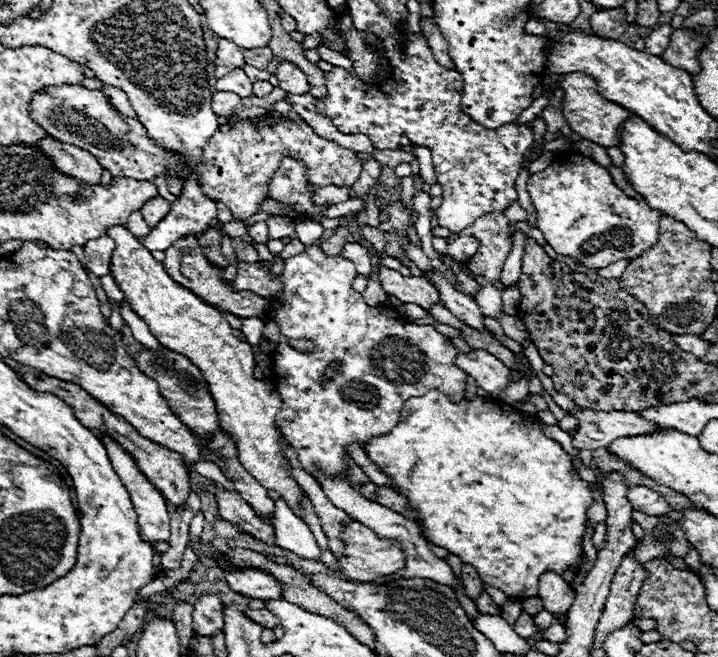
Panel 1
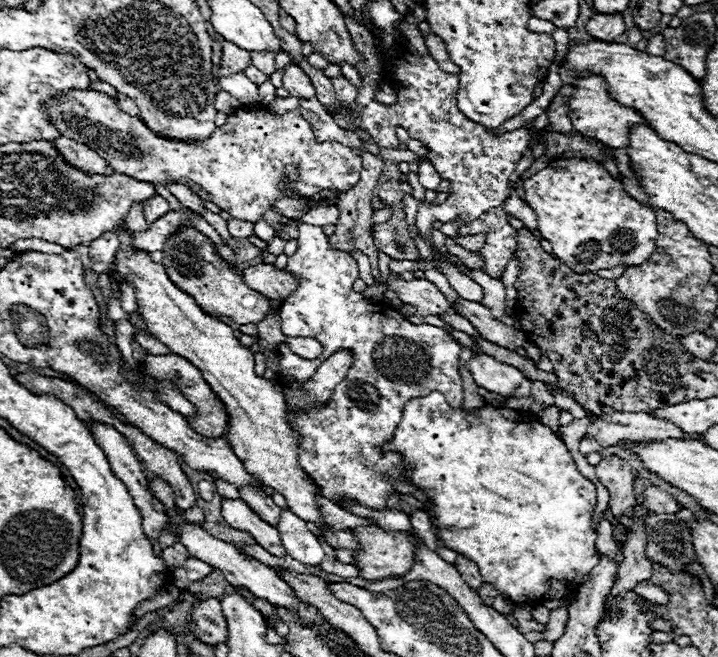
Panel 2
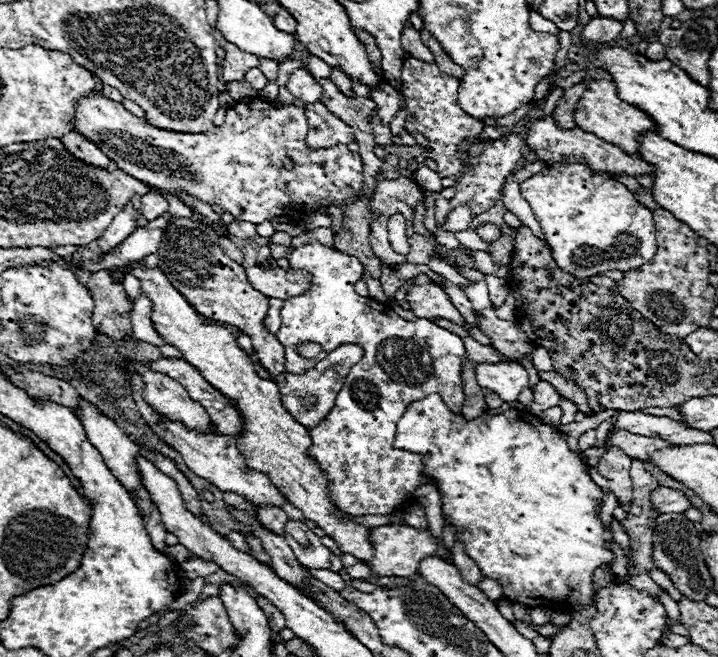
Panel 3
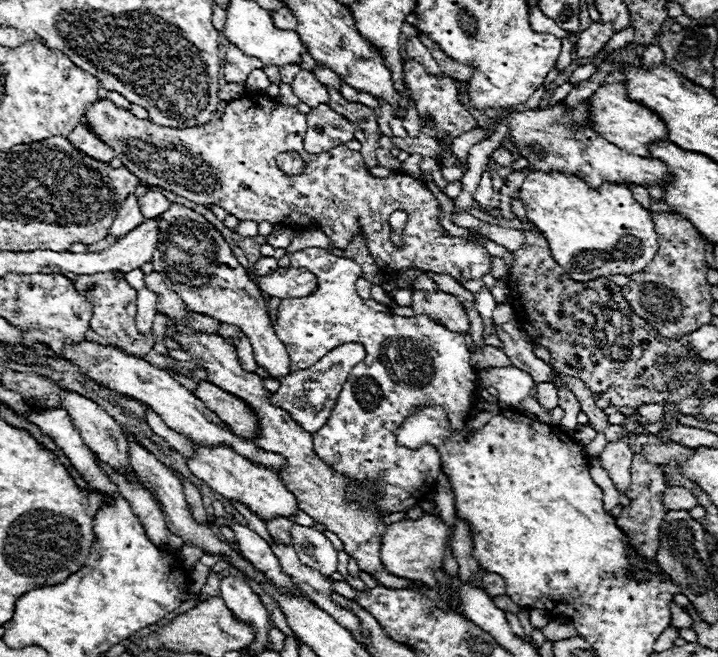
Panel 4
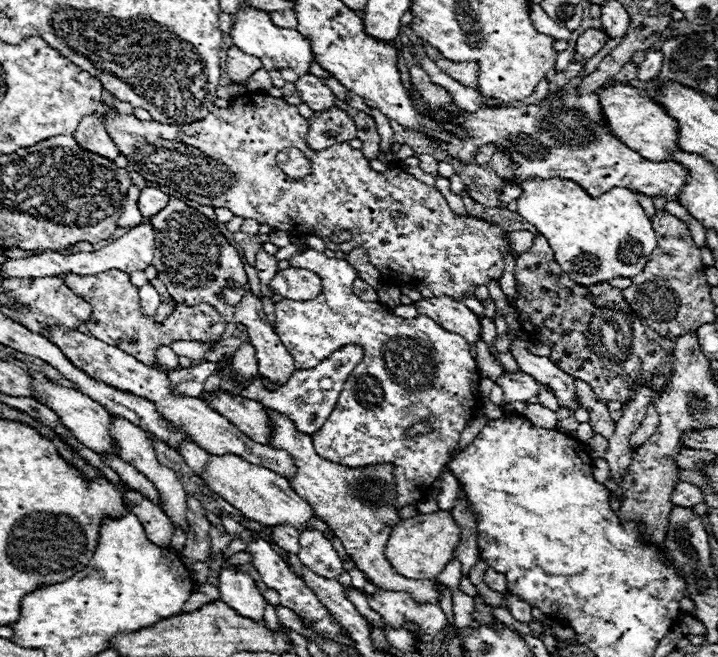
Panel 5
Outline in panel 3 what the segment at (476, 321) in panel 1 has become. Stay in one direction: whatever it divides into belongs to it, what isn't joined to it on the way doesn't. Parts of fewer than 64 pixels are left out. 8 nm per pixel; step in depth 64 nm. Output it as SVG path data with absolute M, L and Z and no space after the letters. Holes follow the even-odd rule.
M488 308L482 314L478 312L478 326L492 338L492 346L514 362L522 364L524 358L532 352L532 344L526 342L528 336L518 328L518 324L496 318L494 308Z

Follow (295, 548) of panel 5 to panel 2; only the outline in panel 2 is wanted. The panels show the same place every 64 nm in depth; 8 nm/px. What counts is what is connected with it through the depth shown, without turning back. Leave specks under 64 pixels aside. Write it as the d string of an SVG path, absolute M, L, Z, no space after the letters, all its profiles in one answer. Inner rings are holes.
M242 488L240 496L256 512L256 516L260 516L264 522L272 524L274 528L278 526L280 508L272 502L272 498L266 492L262 492L258 488Z

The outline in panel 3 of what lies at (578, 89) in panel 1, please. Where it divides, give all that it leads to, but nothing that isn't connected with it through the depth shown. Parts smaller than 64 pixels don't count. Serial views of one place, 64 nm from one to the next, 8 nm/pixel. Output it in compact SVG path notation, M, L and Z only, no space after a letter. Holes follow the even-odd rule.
M592 80L590 88L584 92L580 98L576 112L574 112L574 122L578 128L584 128L586 132L594 132L602 140L608 140L610 144L616 144L628 154L638 154L638 136L642 132L658 132L656 122L640 108L622 102L618 98L618 88L610 80Z

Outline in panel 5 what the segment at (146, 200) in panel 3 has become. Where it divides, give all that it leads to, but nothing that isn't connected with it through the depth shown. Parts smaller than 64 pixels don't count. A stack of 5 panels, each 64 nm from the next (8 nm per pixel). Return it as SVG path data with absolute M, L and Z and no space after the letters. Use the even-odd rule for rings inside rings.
M146 186L138 198L138 208L144 218L152 218L156 212L160 212L168 204L168 194L160 192L158 188Z

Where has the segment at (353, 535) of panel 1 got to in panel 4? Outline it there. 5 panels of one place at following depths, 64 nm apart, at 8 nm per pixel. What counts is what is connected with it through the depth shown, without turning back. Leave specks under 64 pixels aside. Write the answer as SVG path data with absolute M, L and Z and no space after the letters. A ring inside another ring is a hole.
M424 514L418 520L400 520L388 526L388 532L382 536L382 548L380 548L380 558L384 568L396 576L404 576L410 580L420 580L430 588L440 588L434 570L442 568L444 564L444 550L446 542L452 536L452 530L444 524L442 518Z

